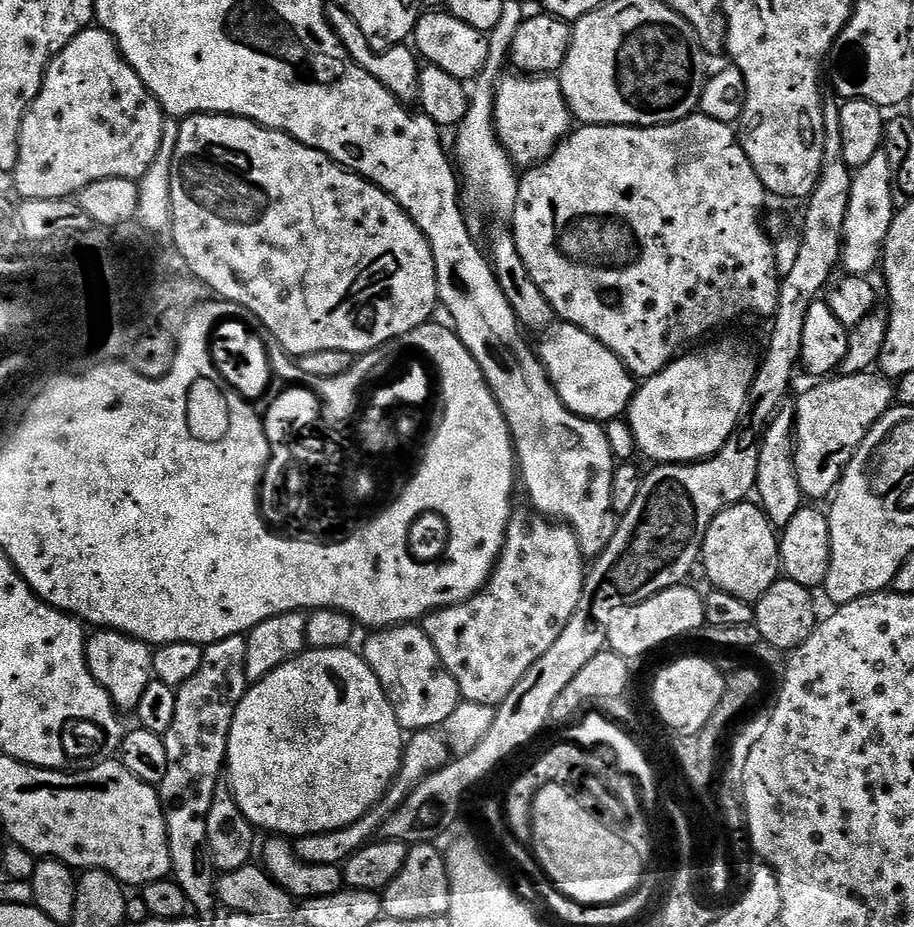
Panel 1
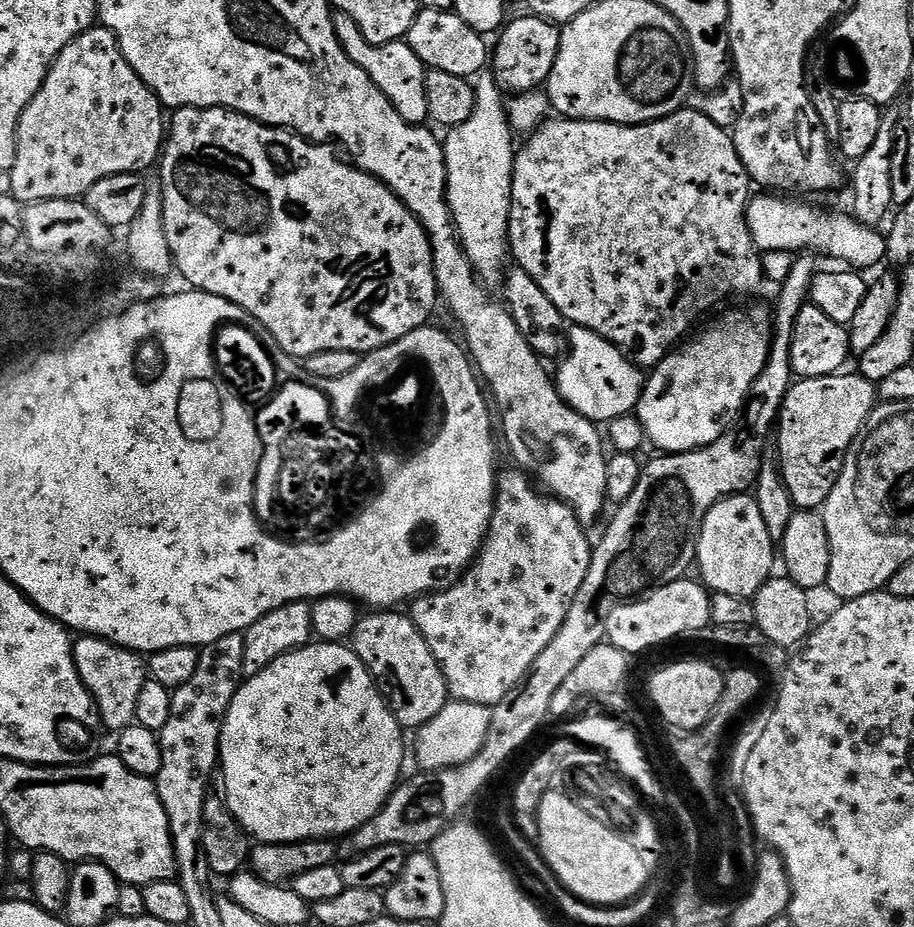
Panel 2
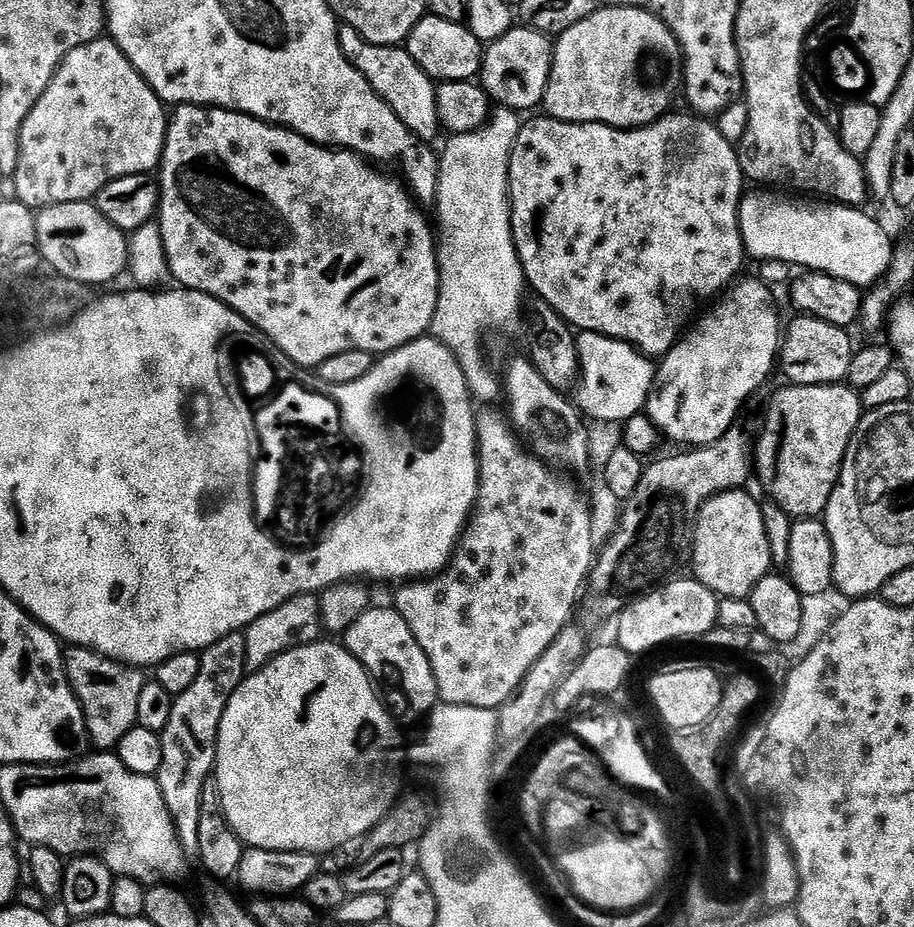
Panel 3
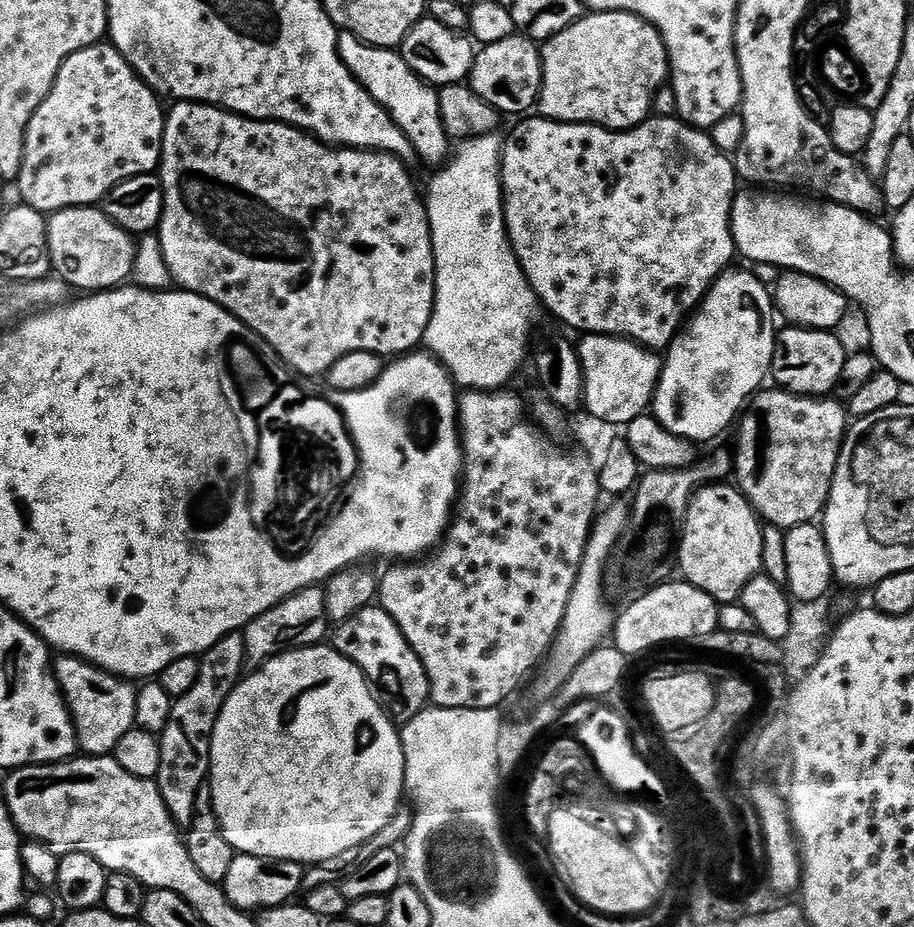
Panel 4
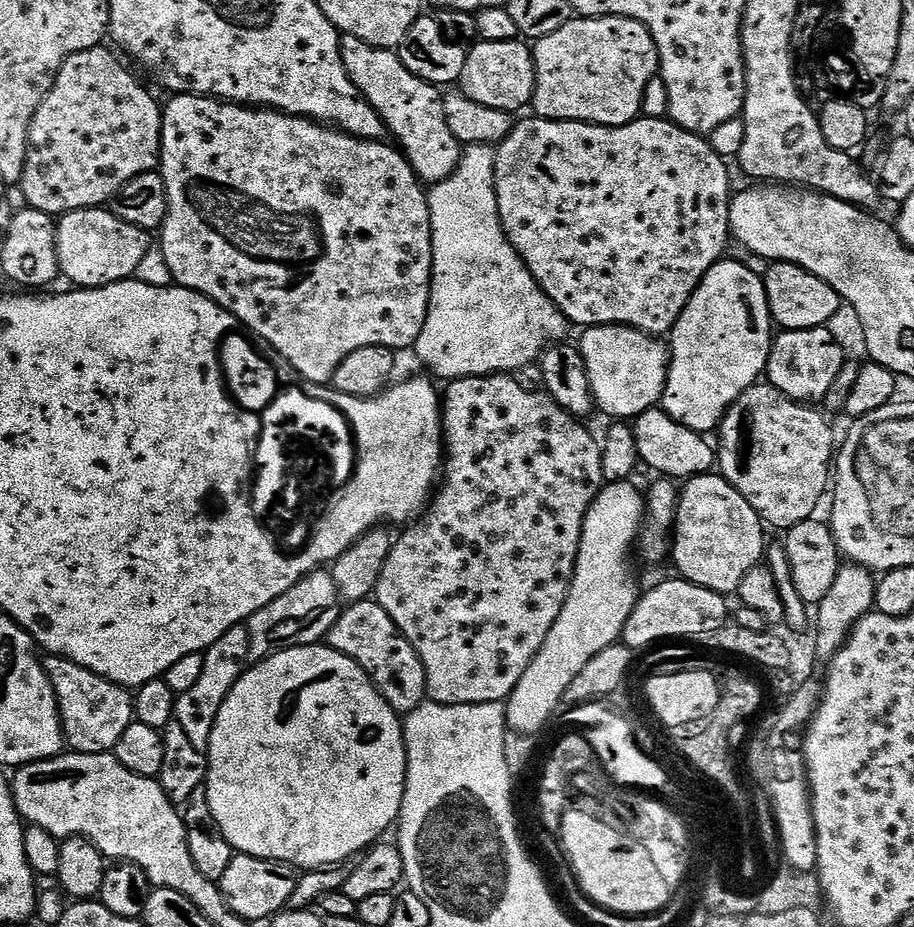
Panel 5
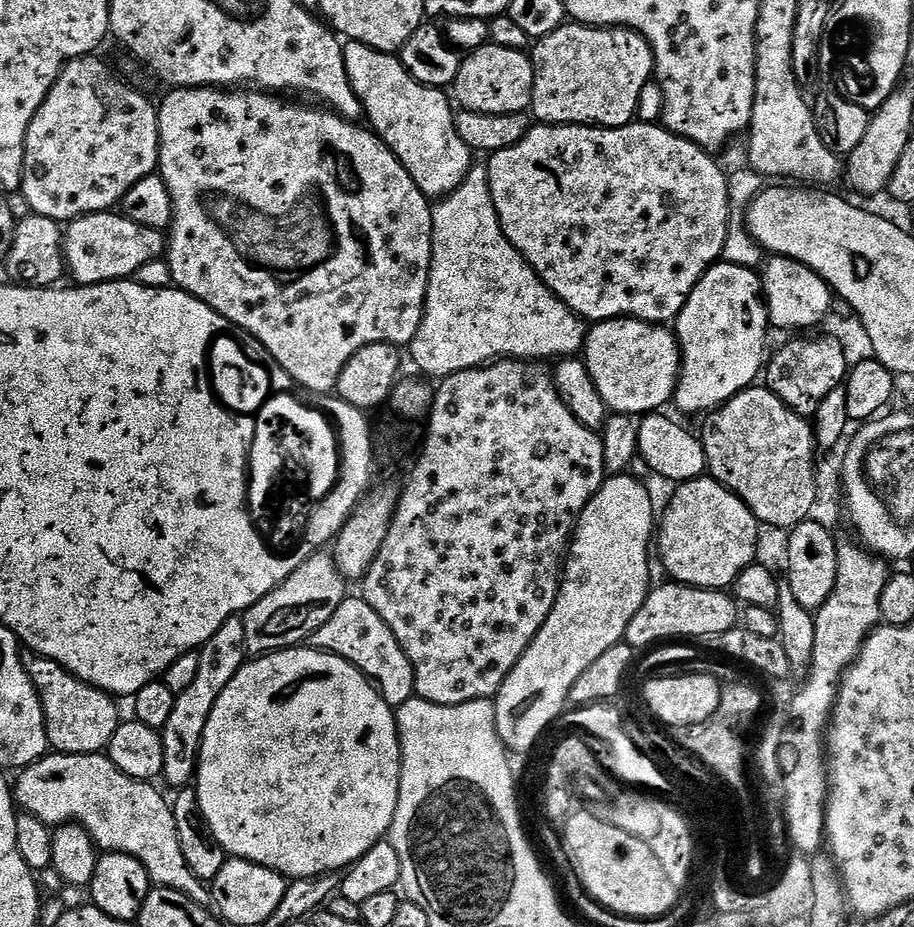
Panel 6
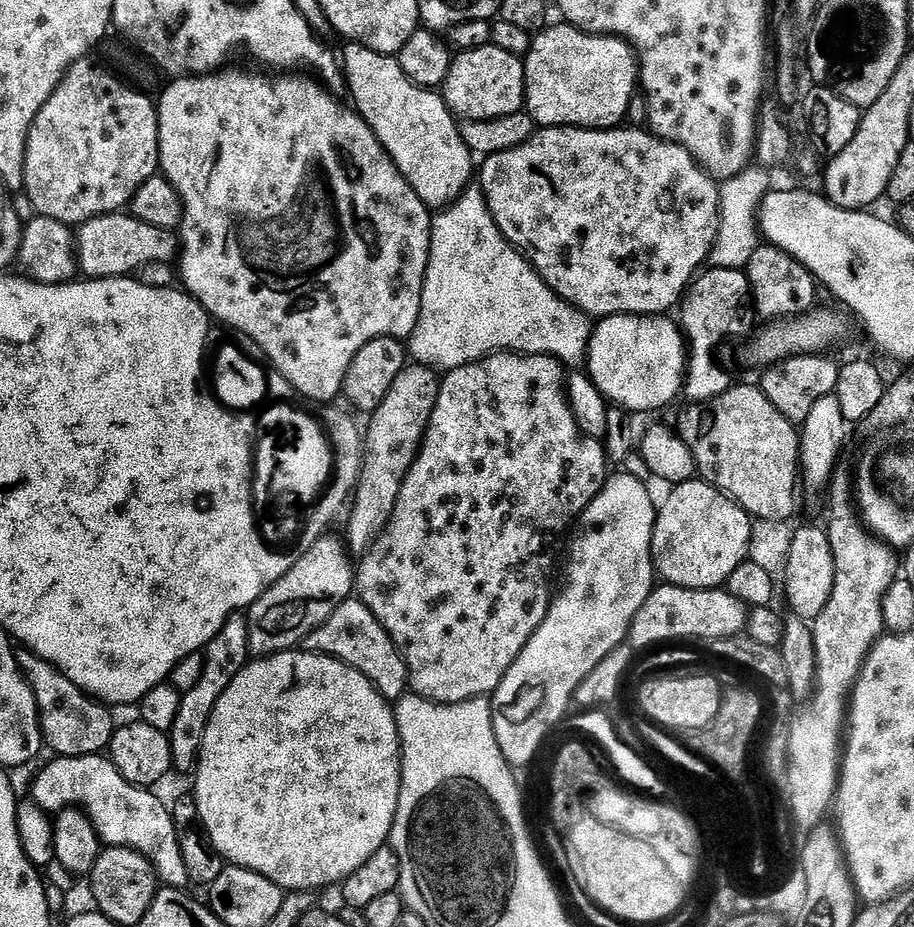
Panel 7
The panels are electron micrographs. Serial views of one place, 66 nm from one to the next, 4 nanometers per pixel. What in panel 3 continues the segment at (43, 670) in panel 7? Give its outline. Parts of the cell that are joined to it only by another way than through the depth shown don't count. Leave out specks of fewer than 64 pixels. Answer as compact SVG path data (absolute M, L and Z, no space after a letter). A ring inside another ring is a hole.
M68 646L64 648L64 669L68 675L68 681L70 686L74 690L74 694L78 698L78 702L82 706L84 711L84 727L88 729L88 739L94 745L97 744L97 749L100 750L112 750L115 749L117 744L122 742L122 738L126 738L126 734L130 734L132 728L137 727L136 719L138 718L138 698L142 694L142 686L146 683L146 676L141 669L133 668L131 664L123 664L122 662L115 660L114 658L108 658L102 654L90 650L89 648L77 648L75 646Z

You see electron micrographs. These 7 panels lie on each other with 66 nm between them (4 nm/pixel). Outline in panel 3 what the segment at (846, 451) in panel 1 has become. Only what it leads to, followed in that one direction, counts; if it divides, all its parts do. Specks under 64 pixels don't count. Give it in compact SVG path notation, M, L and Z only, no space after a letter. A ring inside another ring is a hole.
M847 383L823 384L822 386L784 386L776 405L768 412L764 433L754 444L754 468L760 472L760 480L772 491L771 501L793 518L820 518L828 508L830 494L834 494L840 482L844 465L844 450L850 446L862 415L862 396ZM836 400L840 400L840 436L836 436Z

